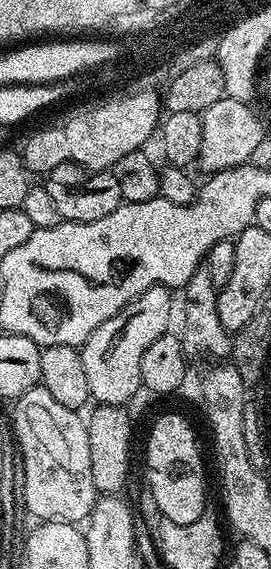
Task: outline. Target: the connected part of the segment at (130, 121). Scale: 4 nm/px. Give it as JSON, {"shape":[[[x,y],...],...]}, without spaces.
{"shape":[[[156,92],[115,95],[102,105],[69,109],[58,121],[35,132],[21,149],[25,168],[32,174],[47,175],[63,163],[75,163],[90,171],[109,171],[123,155],[144,150],[149,136],[156,134],[163,117],[163,101]]]}

